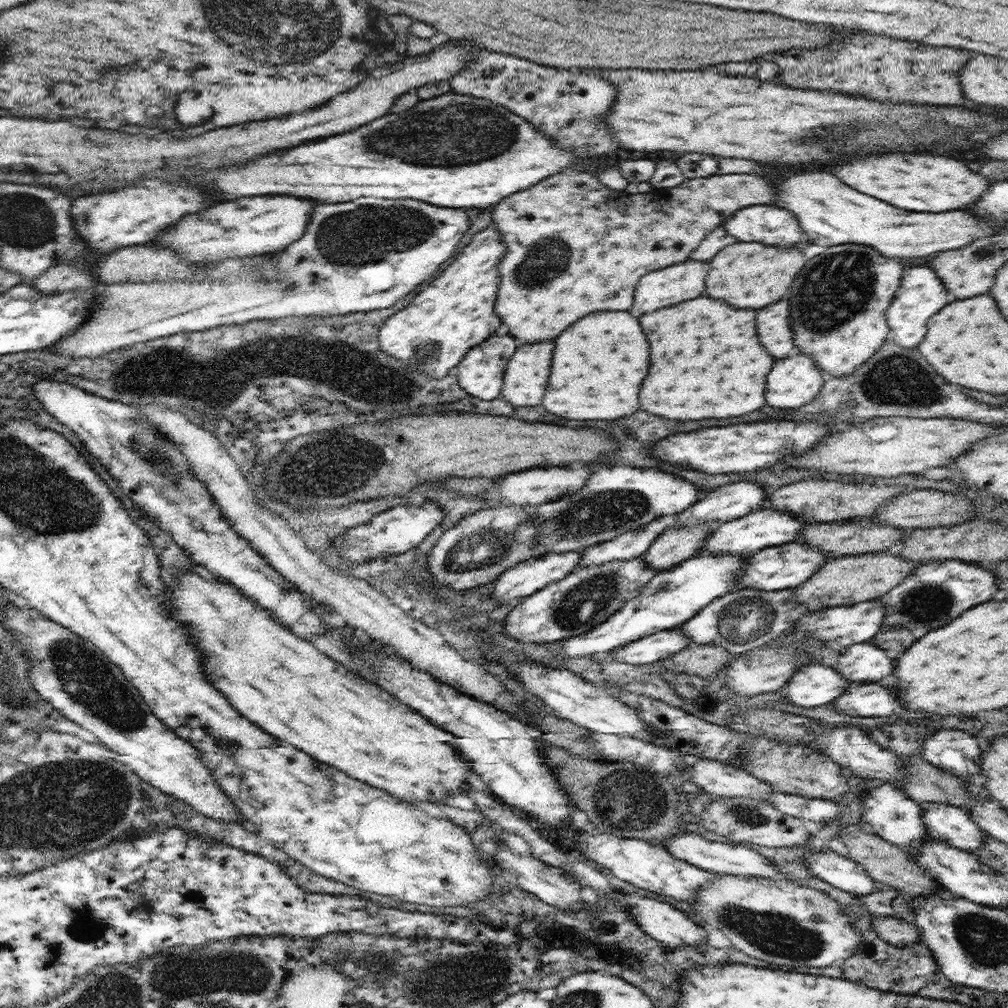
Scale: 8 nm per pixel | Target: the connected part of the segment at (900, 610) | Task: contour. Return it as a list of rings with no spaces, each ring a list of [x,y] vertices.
[[[956,559],[922,563],[915,573],[906,576],[899,585],[878,598],[885,606],[883,625],[903,626],[916,638],[922,638],[926,632],[948,624],[948,618],[958,618],[964,610],[990,600],[996,592],[996,584],[993,571],[980,564]]]

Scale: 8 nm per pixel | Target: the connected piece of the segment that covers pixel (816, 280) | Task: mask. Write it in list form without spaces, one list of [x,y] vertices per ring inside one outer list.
[[[846,243],[830,246],[825,251],[806,260],[806,266],[790,286],[790,322],[794,332],[794,344],[818,365],[823,372],[832,376],[848,376],[864,364],[890,337],[886,308],[900,286],[902,264],[894,258],[884,258],[868,246]]]

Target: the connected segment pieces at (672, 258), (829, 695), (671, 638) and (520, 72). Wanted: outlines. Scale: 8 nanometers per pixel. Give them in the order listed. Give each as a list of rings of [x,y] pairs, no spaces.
[[[567,166],[559,170],[552,176],[540,179],[534,186],[529,186],[524,190],[503,198],[497,202],[491,212],[493,223],[501,234],[503,245],[505,246],[504,256],[500,259],[498,272],[500,273],[500,284],[495,302],[496,316],[500,317],[501,324],[508,326],[508,333],[518,340],[524,342],[540,342],[540,340],[552,340],[556,338],[566,326],[576,322],[578,318],[590,314],[590,312],[600,312],[600,310],[630,310],[634,302],[634,288],[638,280],[644,274],[663,269],[678,263],[686,262],[691,258],[691,252],[704,240],[704,237],[732,216],[737,210],[752,205],[774,205],[777,199],[777,190],[774,184],[758,173],[750,174],[721,174],[708,175],[704,178],[685,179],[682,184],[672,188],[656,189],[642,194],[630,194],[624,190],[612,190],[609,186],[604,186],[594,172],[588,172],[578,167]]]
[[[832,662],[808,663],[795,670],[785,684],[785,698],[796,706],[814,707],[834,702],[850,684]]]
[[[680,628],[656,632],[610,652],[611,658],[626,664],[652,664],[681,651],[689,640]]]
[[[476,49],[472,52],[471,59],[463,68],[463,72],[458,71],[457,73],[454,78],[448,81],[454,93],[487,98],[500,106],[506,107],[514,114],[531,122],[547,136],[551,136],[564,151],[572,149],[576,155],[600,156],[619,148],[618,139],[614,138],[611,130],[608,130],[608,124],[602,124],[602,120],[610,112],[612,104],[616,102],[618,90],[612,82],[608,82],[604,76],[600,76],[596,71],[558,69],[532,62],[526,58],[518,58],[511,54]]]

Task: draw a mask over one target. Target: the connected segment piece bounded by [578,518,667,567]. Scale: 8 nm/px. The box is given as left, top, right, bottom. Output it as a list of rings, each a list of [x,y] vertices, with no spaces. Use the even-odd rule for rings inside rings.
[[[658,518],[640,529],[628,530],[612,540],[586,548],[578,567],[600,566],[616,560],[626,561],[644,556],[657,536],[664,533],[666,528],[664,518]]]

